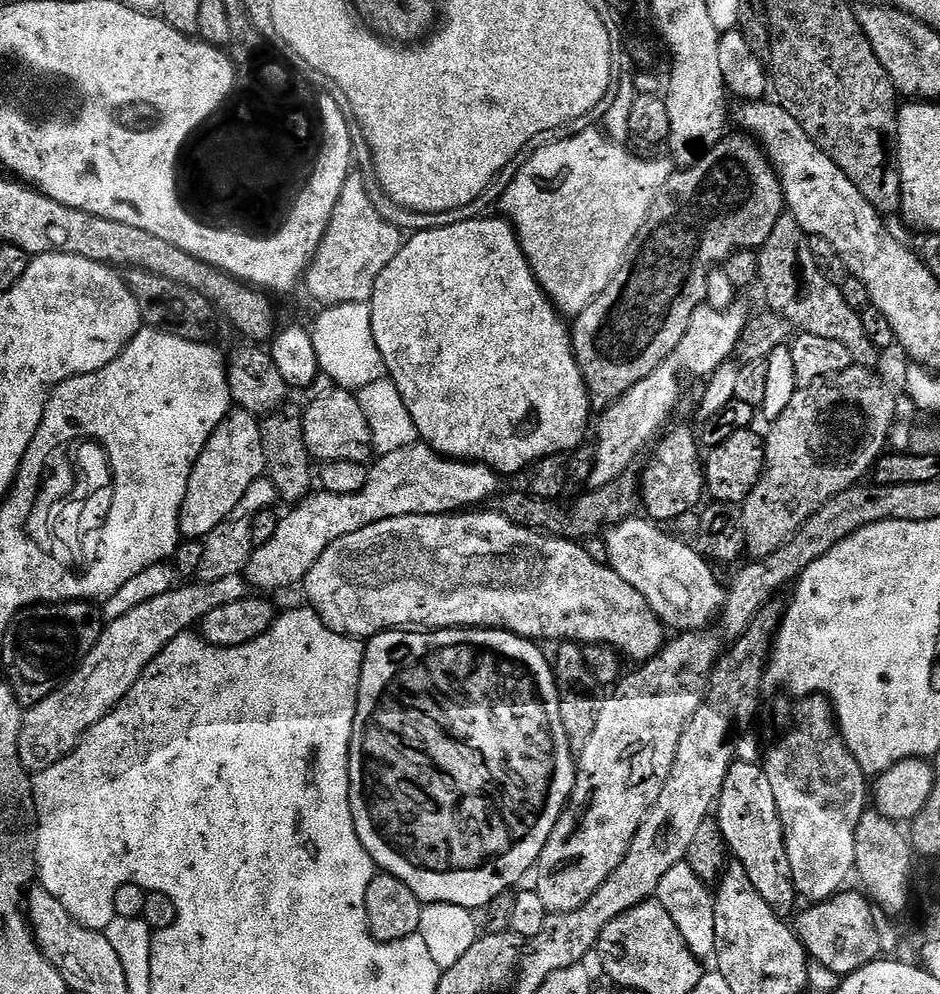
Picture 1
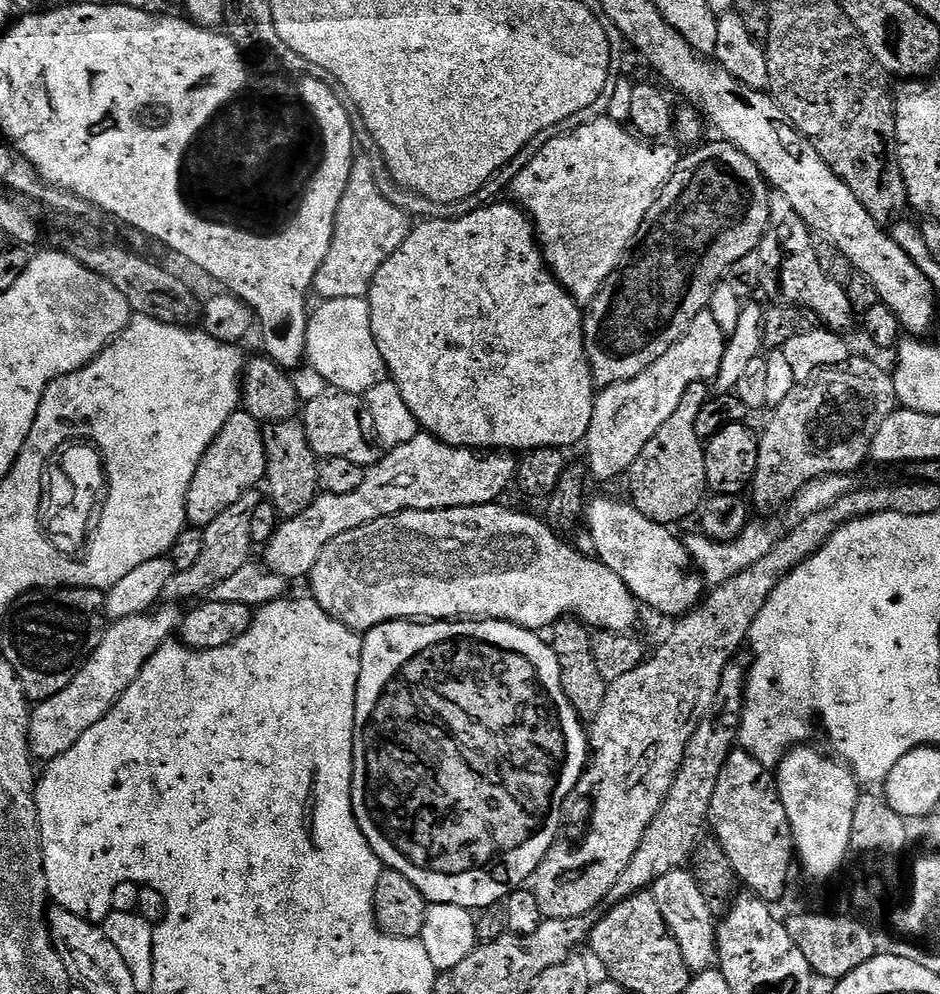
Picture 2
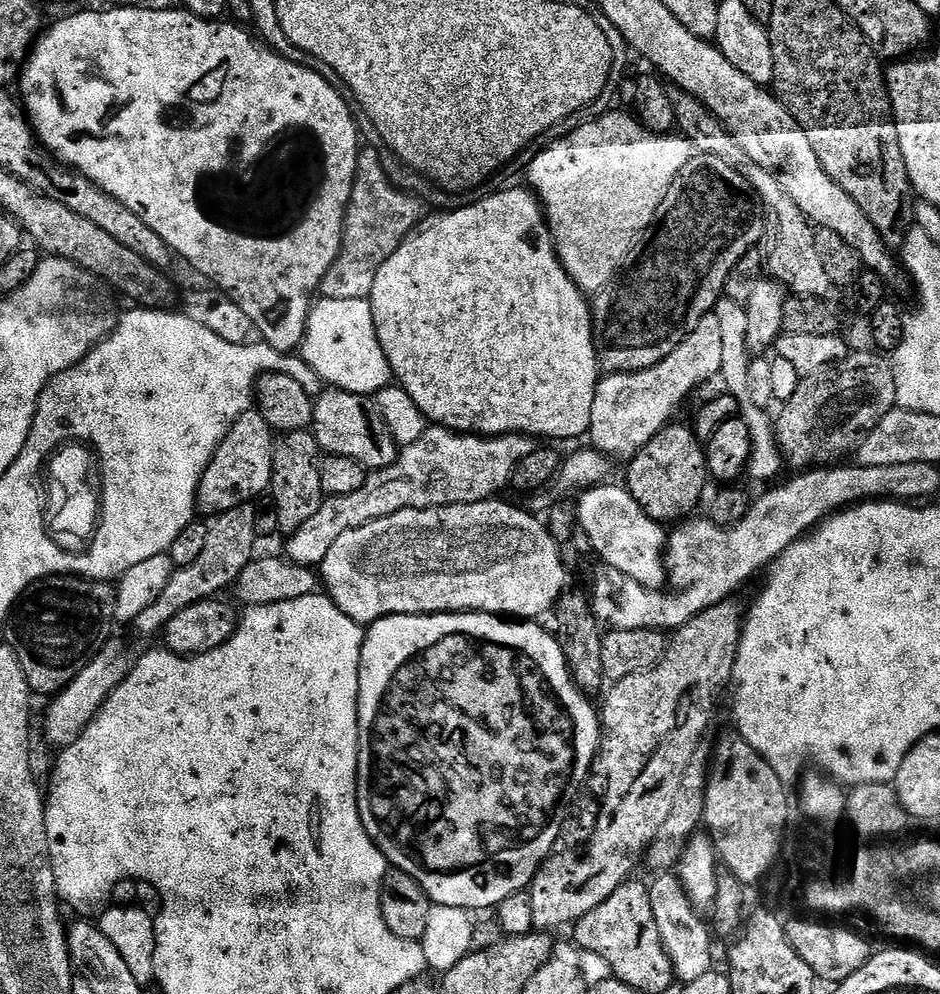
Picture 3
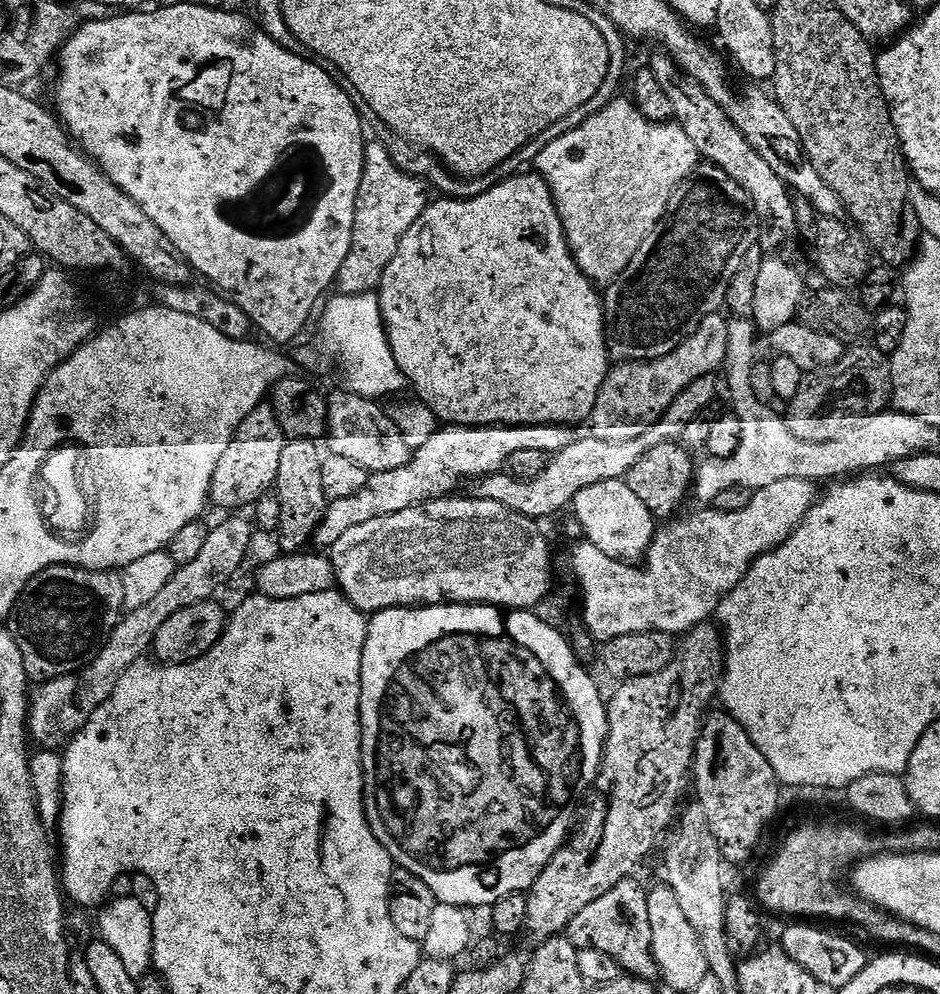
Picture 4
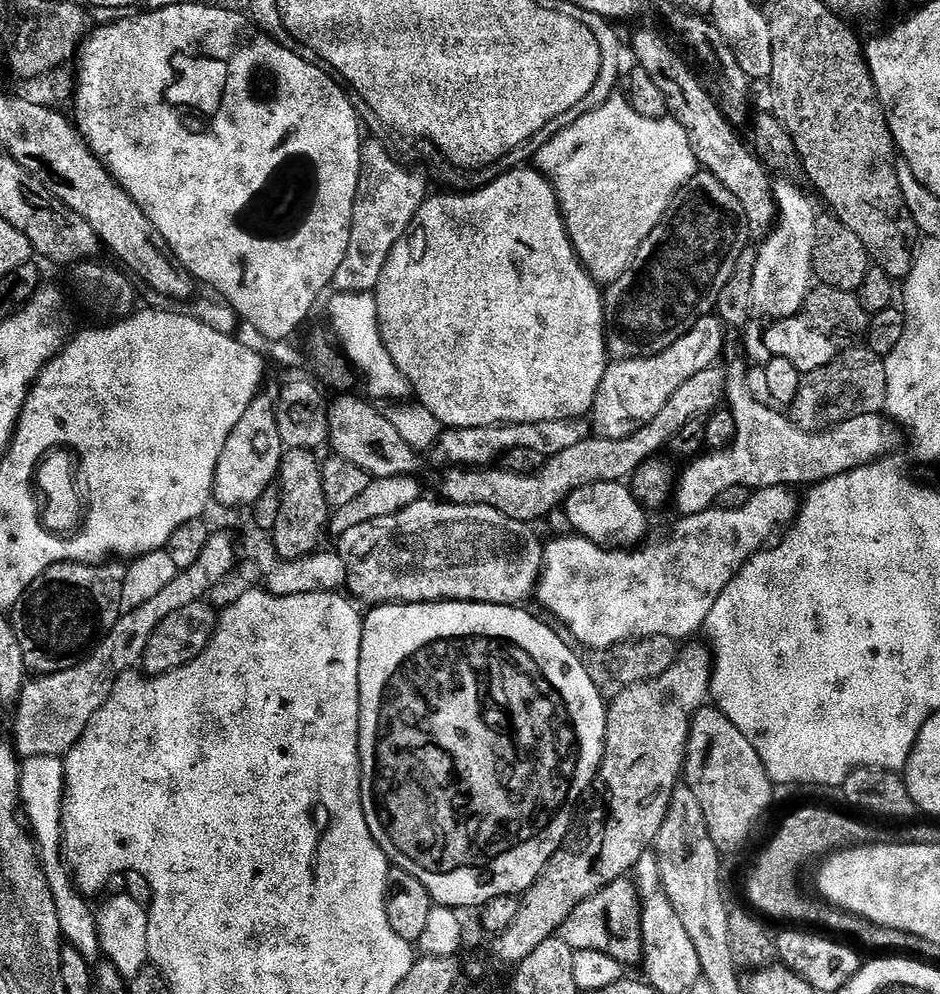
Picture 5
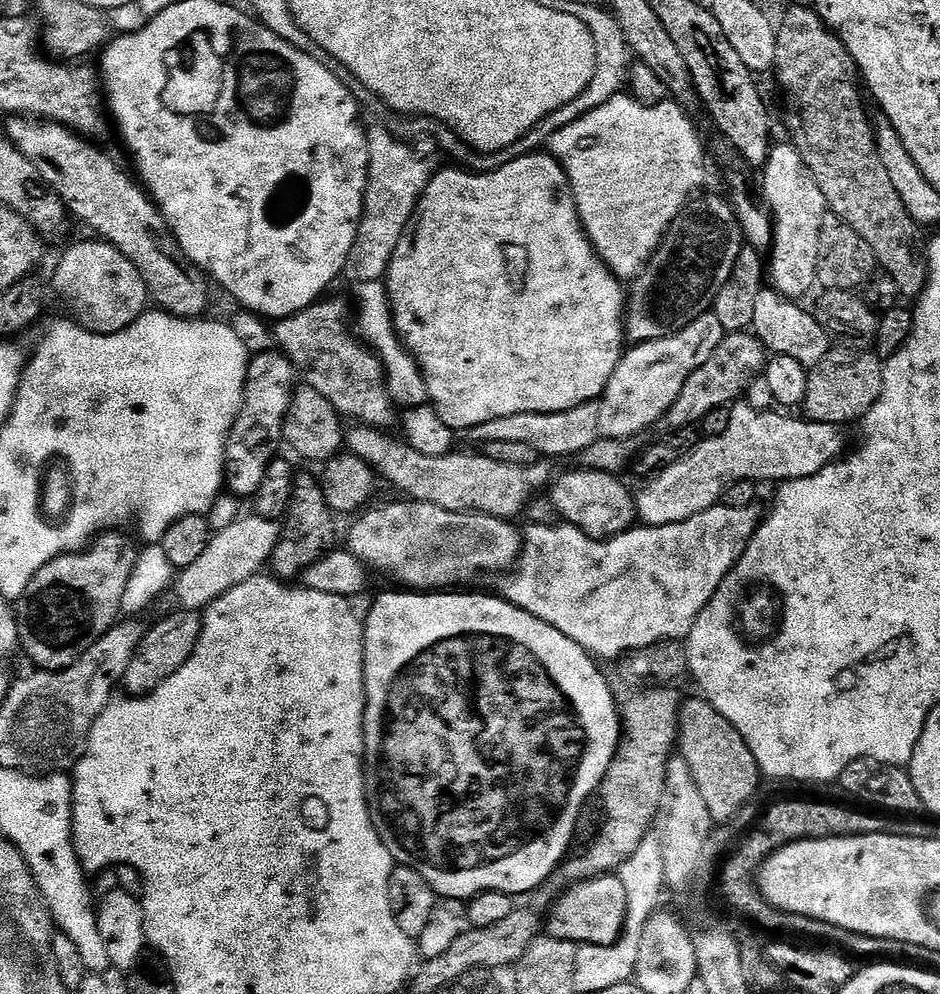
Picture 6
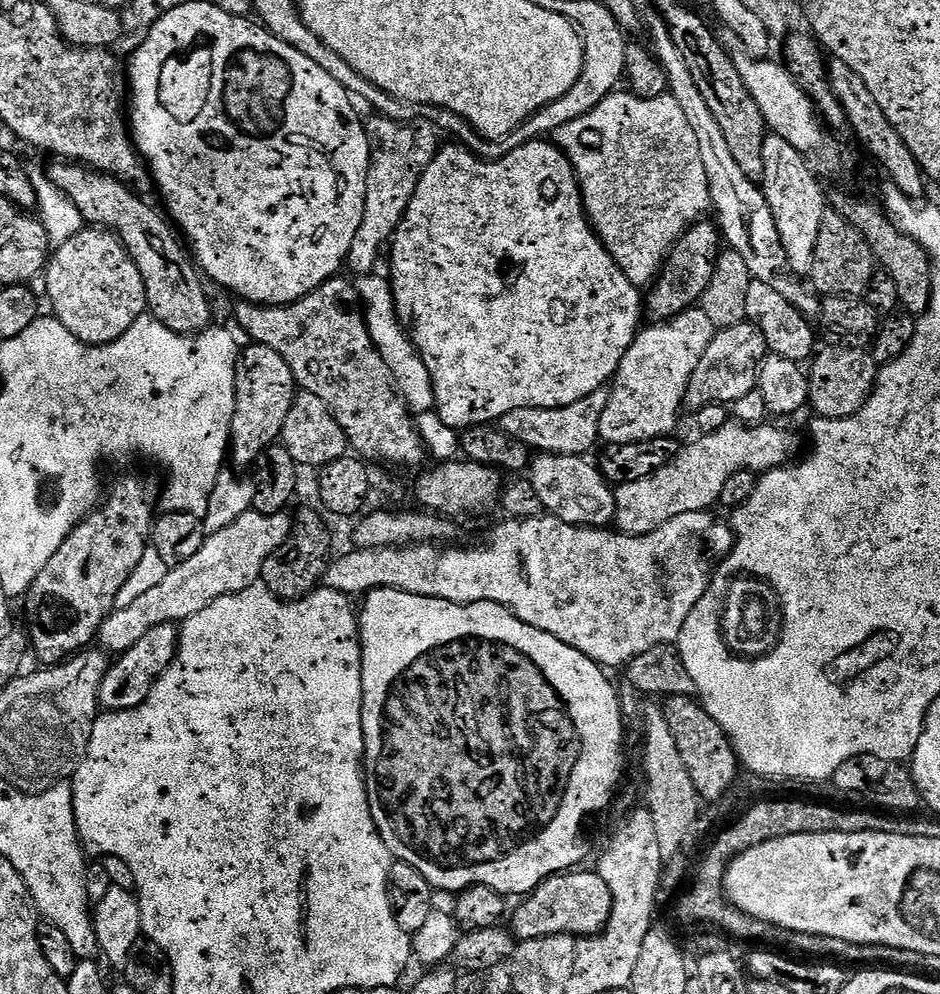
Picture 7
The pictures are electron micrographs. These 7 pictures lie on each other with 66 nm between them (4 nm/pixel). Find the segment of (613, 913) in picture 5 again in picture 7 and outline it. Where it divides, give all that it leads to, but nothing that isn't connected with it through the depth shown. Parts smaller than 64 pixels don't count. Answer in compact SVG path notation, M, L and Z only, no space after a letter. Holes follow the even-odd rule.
M596 870L551 876L511 909L510 931L517 941L546 938L550 935L570 935L575 938L596 936L608 925L611 918L612 896L610 886ZM516 908L516 909L515 909Z

